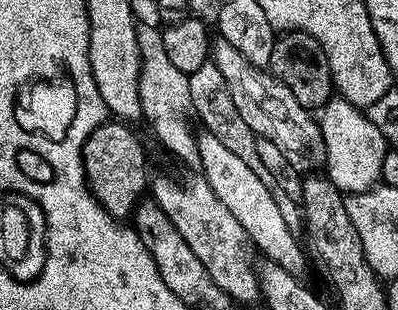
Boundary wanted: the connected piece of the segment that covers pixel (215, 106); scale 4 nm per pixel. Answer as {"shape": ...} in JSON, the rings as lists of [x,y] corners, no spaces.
{"shape":[[[208,59],[204,67],[189,73],[189,79],[192,113],[202,120],[201,128],[205,132],[216,135],[216,139],[220,139],[220,143],[224,143],[228,151],[232,151],[243,163],[248,163],[248,167],[252,167],[253,173],[264,182],[264,187],[268,187],[272,199],[276,199],[276,207],[280,207],[280,215],[284,215],[284,223],[288,223],[288,227],[294,234],[301,234],[304,222],[299,202],[288,199],[288,194],[280,188],[280,183],[272,179],[272,171],[264,167],[260,154],[256,152],[258,138],[254,136],[252,127],[248,127],[244,119],[240,119],[240,111],[236,111],[236,103],[232,103],[232,91],[228,91],[228,83],[224,83],[224,75],[220,75],[220,67],[216,67],[213,60]]]}

